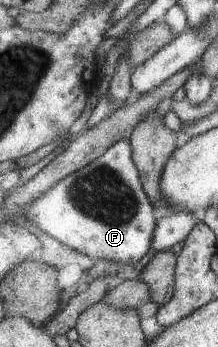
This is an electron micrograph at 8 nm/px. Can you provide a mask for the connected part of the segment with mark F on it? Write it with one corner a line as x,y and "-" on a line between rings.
121,139
107,149
101,157
97,157
93,163
63,177
59,183
47,189
40,199
31,203
31,207
27,209
24,216
28,221
27,225
32,228
41,228
41,231
49,233
61,243
96,259
117,261
123,265
142,261
151,249
151,241
153,241
158,220
155,219
154,203
143,187
133,153
132,141

